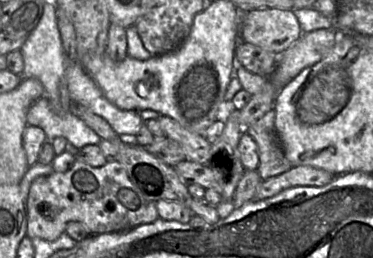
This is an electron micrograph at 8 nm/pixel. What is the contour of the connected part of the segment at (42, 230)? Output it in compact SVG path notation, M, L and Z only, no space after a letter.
M77 159L66 172L37 177L29 189L26 211L27 236L47 241L55 241L71 221L81 222L95 235L127 231L159 218L156 202L144 197L118 161L93 167Z

